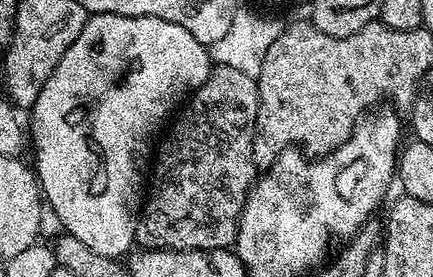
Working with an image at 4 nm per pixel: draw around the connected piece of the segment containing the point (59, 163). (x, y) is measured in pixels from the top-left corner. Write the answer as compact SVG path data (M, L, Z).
M152 18L149 22L96 22L96 30L84 31L87 32L88 38L80 34L78 40L70 44L72 58L80 62L80 74L76 74L76 86L80 86L80 126L72 126L72 134L64 134L64 142L56 142L56 174L35 174L35 176L40 183L43 201L52 206L57 220L64 225L63 229L67 233L78 236L82 244L94 248L94 252L99 252L102 256L123 259L133 249L136 240L136 225L140 223L140 212L146 197L146 175L150 170L150 159L158 142L158 135L165 129L166 123L173 117L177 107L195 94L198 87L206 84L214 62L209 57L209 47L194 40L194 36L186 32L186 28L172 26L170 20Z

